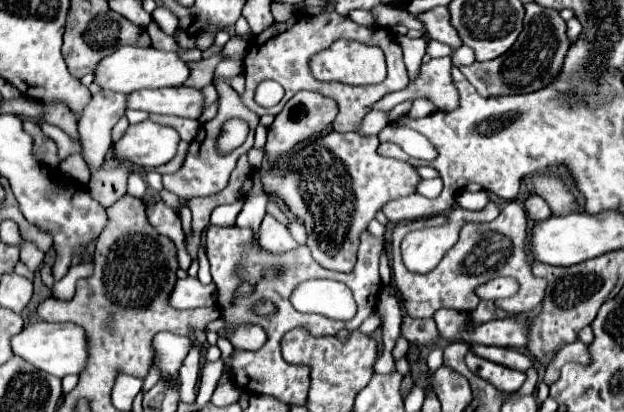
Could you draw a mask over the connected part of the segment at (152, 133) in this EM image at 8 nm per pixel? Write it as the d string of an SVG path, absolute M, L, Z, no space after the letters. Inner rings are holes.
M145 119L143 123L129 125L125 137L113 147L115 157L123 161L131 161L139 167L159 167L173 159L179 141L181 137L175 127Z

